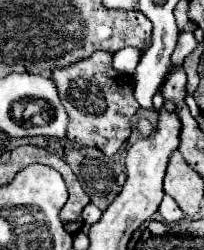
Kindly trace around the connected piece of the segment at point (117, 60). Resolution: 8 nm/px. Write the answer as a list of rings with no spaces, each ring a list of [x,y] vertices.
[[[124,48],[124,50],[118,50],[116,54],[114,54],[114,68],[118,70],[118,72],[124,72],[124,74],[132,74],[134,70],[136,70],[136,66],[138,66],[138,62],[140,62],[140,50],[136,50],[136,48]]]

